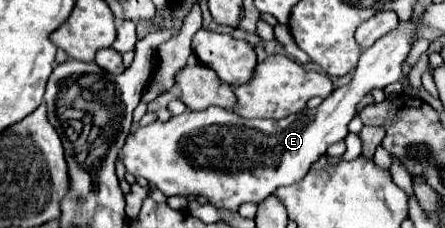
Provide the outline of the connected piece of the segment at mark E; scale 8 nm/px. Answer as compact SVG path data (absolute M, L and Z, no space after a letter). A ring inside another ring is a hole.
M400 23L398 29L384 35L370 49L364 49L358 67L348 85L334 89L320 107L304 109L286 119L244 119L230 109L208 107L206 111L186 111L166 123L154 121L128 135L118 159L134 177L154 183L164 195L196 195L206 197L218 209L238 211L242 203L260 203L278 187L300 181L310 165L326 153L326 149L348 135L348 123L356 117L358 103L376 87L386 87L402 81L400 65L410 53L410 39L416 33L416 23ZM206 151L214 153L214 163L222 167L204 167ZM264 151L264 157L258 155ZM202 157L202 167L200 167Z

